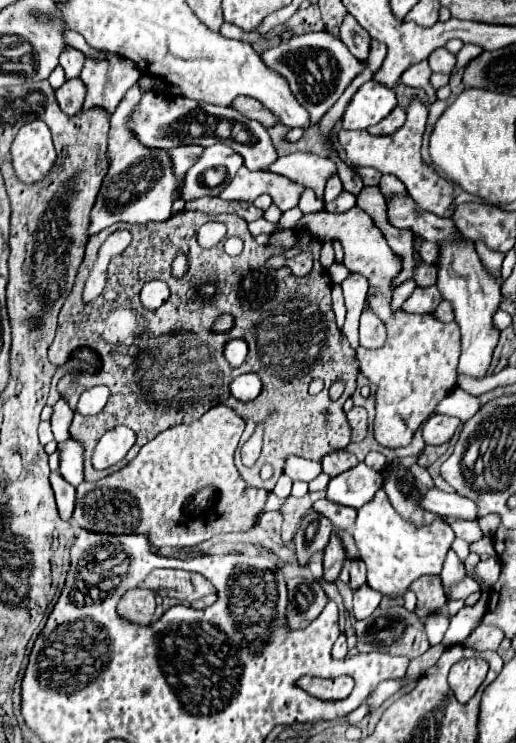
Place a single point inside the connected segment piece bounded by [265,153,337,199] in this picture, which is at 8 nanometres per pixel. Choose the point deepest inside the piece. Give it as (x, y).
(312, 171)

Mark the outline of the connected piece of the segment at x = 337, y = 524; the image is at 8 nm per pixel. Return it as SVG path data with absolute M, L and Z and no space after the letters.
M319 499L317 503L313 503L313 509L317 513L325 515L333 523L335 529L351 529L355 523L355 517L357 517L357 509L337 505L329 499Z

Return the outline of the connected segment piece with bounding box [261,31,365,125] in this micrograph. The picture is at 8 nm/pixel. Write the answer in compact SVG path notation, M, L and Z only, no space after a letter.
M327 31L295 35L289 41L281 41L277 47L269 47L265 53L261 53L261 59L269 69L285 77L293 97L309 111L311 125L315 125L333 107L333 103L365 65L351 55L341 39L329 35Z

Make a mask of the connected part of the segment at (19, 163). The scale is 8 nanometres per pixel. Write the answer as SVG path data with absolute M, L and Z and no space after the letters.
M39 119L23 125L11 145L11 155L19 181L41 181L47 175L47 169L51 169L51 163L55 163L55 149L47 125Z

